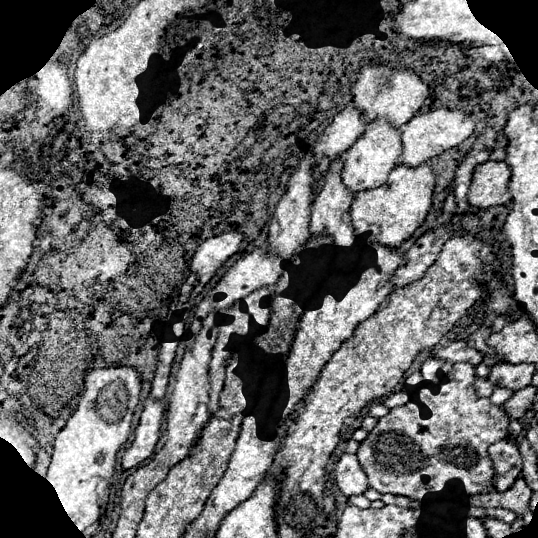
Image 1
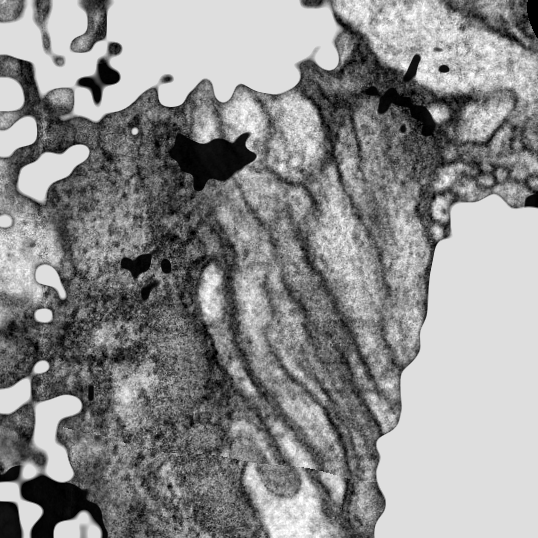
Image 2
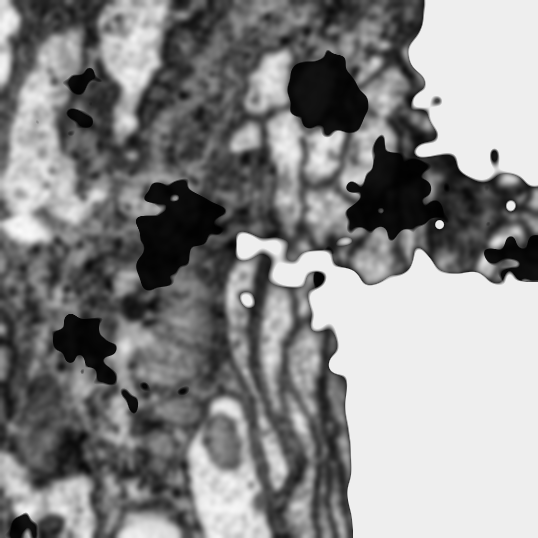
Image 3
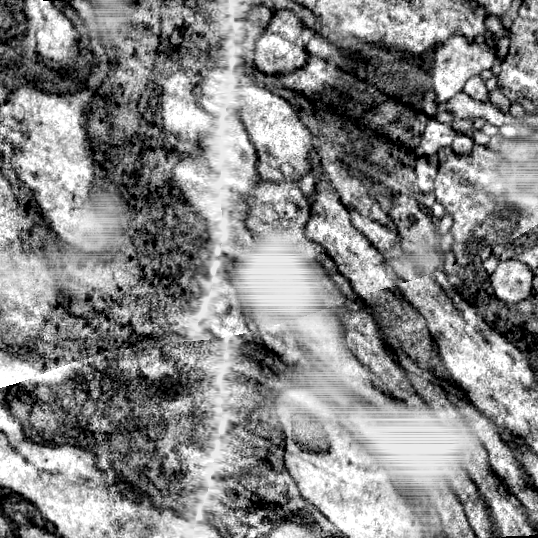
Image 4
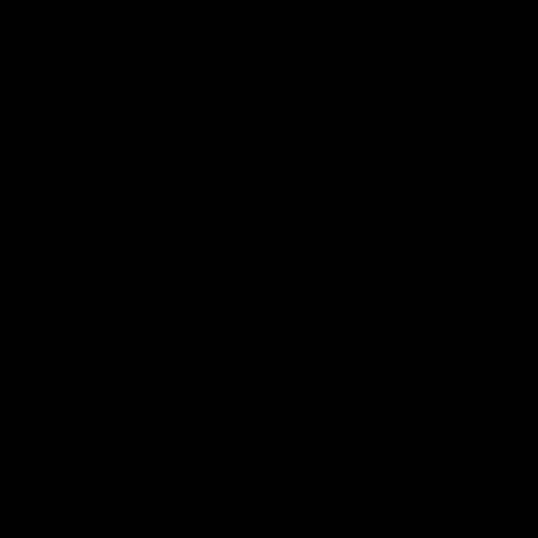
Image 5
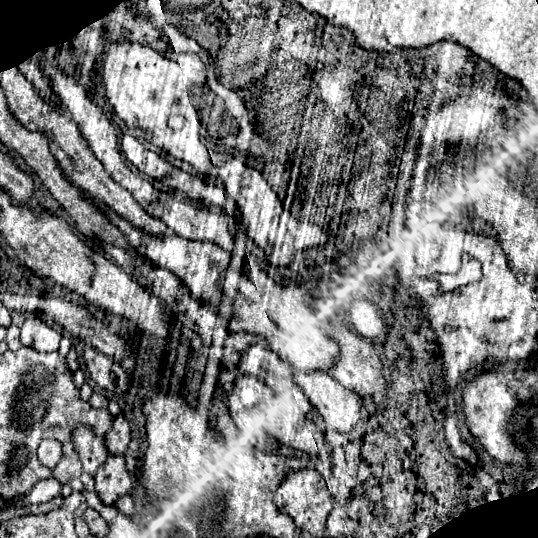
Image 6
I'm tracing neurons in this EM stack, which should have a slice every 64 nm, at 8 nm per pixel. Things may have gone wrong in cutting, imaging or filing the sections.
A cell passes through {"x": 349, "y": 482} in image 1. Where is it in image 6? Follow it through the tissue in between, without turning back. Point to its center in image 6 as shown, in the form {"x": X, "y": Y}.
{"x": 34, "y": 333}

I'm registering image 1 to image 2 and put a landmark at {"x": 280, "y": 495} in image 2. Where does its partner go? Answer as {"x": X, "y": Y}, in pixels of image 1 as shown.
{"x": 100, "y": 412}

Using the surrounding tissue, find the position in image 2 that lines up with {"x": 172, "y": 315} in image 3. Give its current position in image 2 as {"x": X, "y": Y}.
{"x": 160, "y": 351}

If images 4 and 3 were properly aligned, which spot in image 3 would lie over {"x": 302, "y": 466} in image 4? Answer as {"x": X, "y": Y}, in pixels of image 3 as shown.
{"x": 200, "y": 457}

